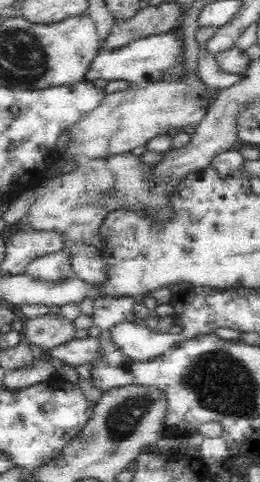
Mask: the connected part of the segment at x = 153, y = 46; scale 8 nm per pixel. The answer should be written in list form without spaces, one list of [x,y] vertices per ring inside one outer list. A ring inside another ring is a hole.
[[[169,32],[157,36],[143,37],[135,39],[118,49],[107,50],[100,49],[97,56],[91,60],[89,66],[84,72],[84,80],[93,82],[93,80],[126,80],[128,83],[147,84],[158,82],[161,72],[170,67],[174,60],[180,55],[182,42],[179,41],[176,33]]]

